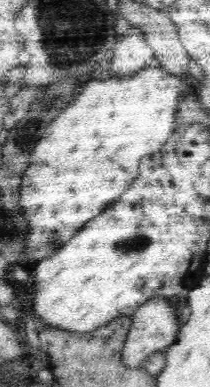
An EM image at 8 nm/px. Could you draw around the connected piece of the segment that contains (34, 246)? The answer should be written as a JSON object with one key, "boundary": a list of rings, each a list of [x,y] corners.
{"boundary":[[[130,28],[122,41],[117,41],[110,61],[110,77],[106,81],[90,81],[76,101],[68,103],[58,117],[46,127],[43,136],[31,151],[30,166],[23,174],[19,206],[28,226],[23,254],[30,262],[54,255],[62,245],[78,233],[90,219],[100,215],[113,200],[117,200],[138,177],[141,160],[153,155],[175,131],[175,115],[184,95],[194,87],[163,69],[148,65],[152,49],[144,41],[147,36],[138,28]]]}

